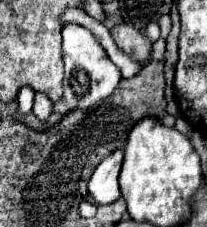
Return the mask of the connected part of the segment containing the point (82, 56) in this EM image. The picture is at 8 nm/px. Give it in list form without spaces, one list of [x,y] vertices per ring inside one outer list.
[[[67,23],[63,27],[63,61],[65,61],[65,81],[63,81],[63,101],[69,111],[89,111],[113,95],[121,81],[119,69],[111,63],[99,41],[81,25]]]

